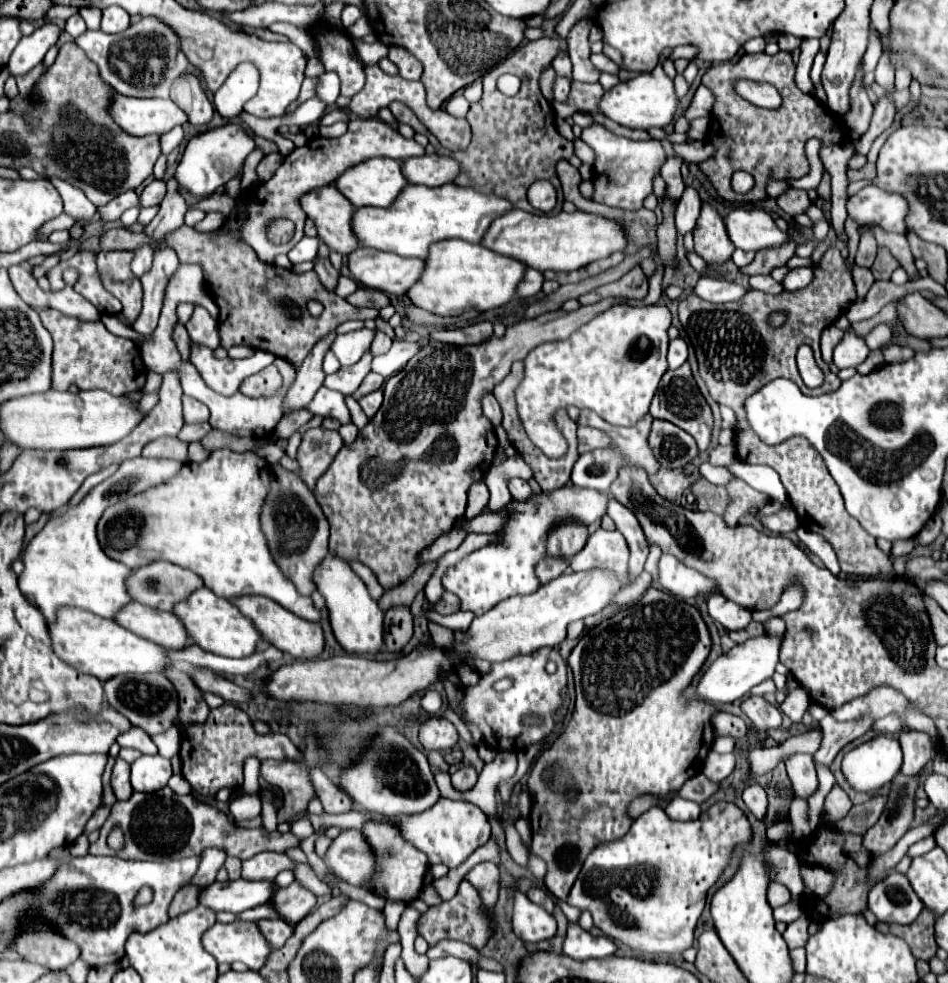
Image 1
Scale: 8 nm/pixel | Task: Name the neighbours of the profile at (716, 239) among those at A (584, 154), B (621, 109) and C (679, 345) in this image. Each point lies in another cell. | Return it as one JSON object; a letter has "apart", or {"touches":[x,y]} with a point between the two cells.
{"A":"apart","B":"apart","C":"apart"}

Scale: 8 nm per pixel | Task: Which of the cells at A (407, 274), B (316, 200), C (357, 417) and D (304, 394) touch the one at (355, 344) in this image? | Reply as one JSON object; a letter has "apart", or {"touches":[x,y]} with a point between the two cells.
{"A":"apart","B":"apart","C":"apart","D":{"touches":[332,342]}}

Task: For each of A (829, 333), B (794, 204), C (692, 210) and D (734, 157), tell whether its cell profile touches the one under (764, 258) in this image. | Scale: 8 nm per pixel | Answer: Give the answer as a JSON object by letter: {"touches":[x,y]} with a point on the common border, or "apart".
{"A":"apart","B":"apart","C":"apart","D":"apart"}

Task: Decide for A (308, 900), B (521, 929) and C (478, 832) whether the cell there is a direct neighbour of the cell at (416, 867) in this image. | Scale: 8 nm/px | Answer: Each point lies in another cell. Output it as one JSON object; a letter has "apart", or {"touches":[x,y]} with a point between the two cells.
{"A":"apart","B":"apart","C":{"touches":[408,840]}}

